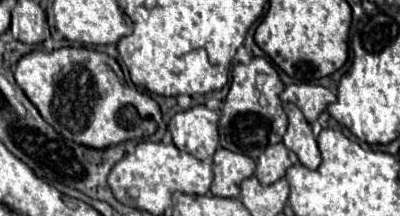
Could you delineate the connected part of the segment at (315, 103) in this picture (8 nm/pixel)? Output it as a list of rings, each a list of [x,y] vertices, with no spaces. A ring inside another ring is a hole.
[[[301,82],[299,85],[289,85],[281,93],[281,101],[295,103],[303,111],[303,115],[305,115],[305,119],[309,123],[317,121],[317,117],[325,111],[325,107],[329,103],[333,103],[335,99],[337,97],[327,87],[321,87],[321,85],[313,82]]]

